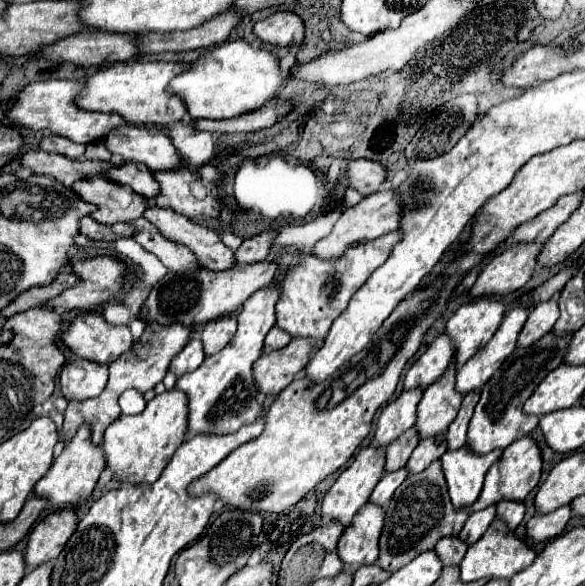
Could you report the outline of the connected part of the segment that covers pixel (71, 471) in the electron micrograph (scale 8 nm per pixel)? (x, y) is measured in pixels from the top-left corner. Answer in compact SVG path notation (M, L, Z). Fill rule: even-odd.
M81 425L81 429L75 433L73 441L69 441L63 449L63 453L53 461L51 469L45 473L45 477L35 485L35 495L49 499L53 507L69 507L85 503L87 497L93 493L95 483L105 469L105 455L101 445L93 445L89 441L89 425Z

